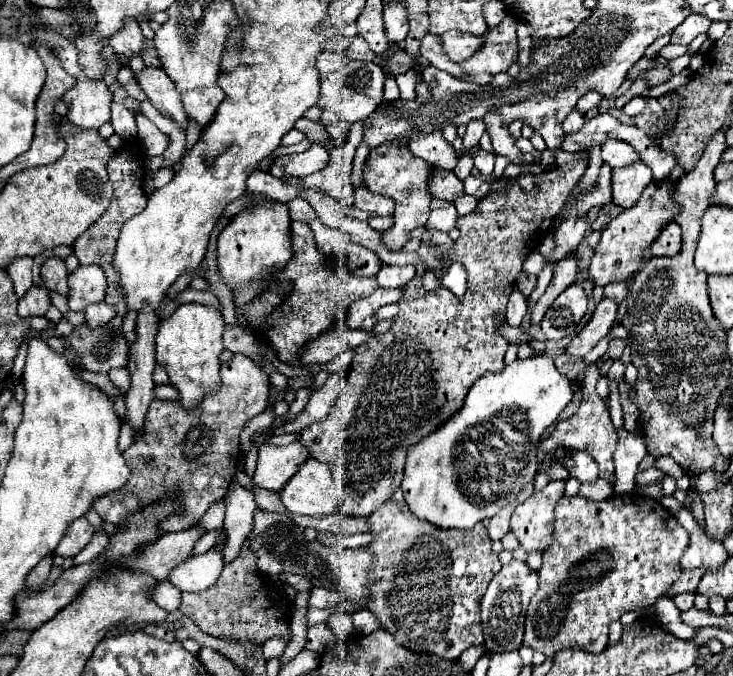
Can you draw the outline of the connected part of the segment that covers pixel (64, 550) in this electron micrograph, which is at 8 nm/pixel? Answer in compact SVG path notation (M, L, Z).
M86 517L76 519L76 521L66 529L62 541L58 543L56 555L62 555L62 557L74 557L74 555L78 555L78 553L88 545L88 541L92 539L92 535L94 535L94 529L92 529L92 525L86 521Z

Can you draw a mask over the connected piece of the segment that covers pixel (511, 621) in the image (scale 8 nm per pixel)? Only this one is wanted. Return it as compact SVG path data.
M512 559L508 565L502 565L502 569L490 581L488 591L482 599L482 629L484 629L486 651L502 653L522 647L526 607L536 591L538 591L538 573L532 571L526 561Z

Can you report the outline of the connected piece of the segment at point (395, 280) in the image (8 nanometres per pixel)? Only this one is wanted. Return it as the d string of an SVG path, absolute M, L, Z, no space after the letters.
M382 263L376 279L378 279L380 287L390 289L390 287L402 287L414 275L416 275L416 267L414 265L386 265L386 263Z

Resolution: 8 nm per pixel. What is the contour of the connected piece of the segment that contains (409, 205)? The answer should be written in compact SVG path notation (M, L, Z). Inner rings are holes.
M392 141L388 145L380 145L372 149L372 153L366 159L366 171L364 171L364 183L372 193L380 193L386 197L392 197L396 201L394 211L394 225L382 233L382 243L390 251L400 251L402 245L408 239L408 233L416 227L424 227L426 219L430 215L430 193L426 189L426 177L432 171L432 165L426 163L420 157L414 157L408 147L400 145L400 141Z

